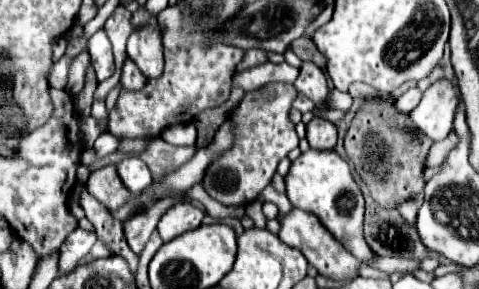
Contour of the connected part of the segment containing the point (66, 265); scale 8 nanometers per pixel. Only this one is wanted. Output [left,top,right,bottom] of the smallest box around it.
[60,229,96,273]

